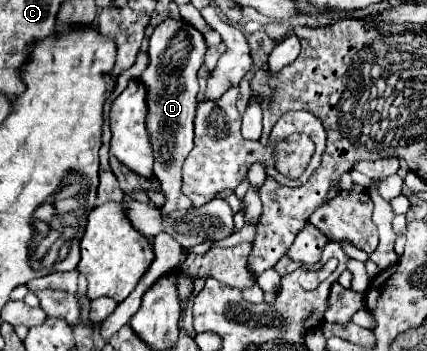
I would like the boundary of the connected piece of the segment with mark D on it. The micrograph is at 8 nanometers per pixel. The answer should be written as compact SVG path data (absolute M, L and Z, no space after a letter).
M166 19L162 21L154 35L150 37L150 63L140 75L140 81L148 93L148 135L152 141L152 151L156 157L154 173L156 179L166 193L166 203L162 207L164 213L174 209L190 209L192 201L180 191L182 185L182 163L192 151L192 135L194 135L194 113L196 113L196 95L198 95L198 69L204 63L206 41L200 31L188 25L182 19Z

